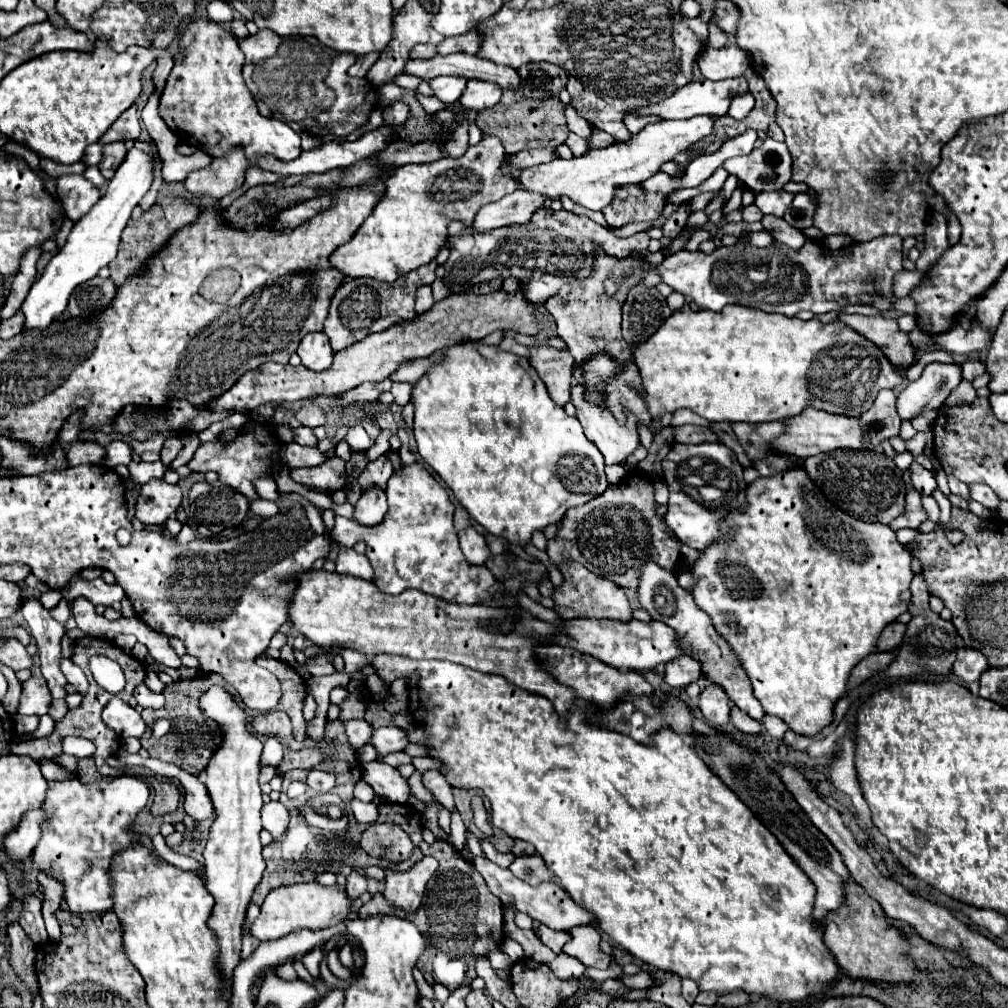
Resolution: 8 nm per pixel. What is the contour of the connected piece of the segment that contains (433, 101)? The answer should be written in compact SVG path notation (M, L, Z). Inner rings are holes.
M414 93L416 95L416 99L418 99L418 103L424 107L424 111L428 113L428 115L434 115L436 111L440 111L440 109L444 109L446 105L442 103L442 101L438 101L434 95L422 95L422 93Z

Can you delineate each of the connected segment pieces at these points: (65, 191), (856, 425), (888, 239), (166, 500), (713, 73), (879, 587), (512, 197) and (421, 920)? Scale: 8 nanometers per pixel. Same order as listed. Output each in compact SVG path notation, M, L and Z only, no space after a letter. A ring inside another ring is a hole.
M82 175L58 177L56 193L70 221L80 221L100 199L100 191Z
M806 407L800 415L792 417L786 421L786 427L792 429L792 437L778 437L774 441L774 447L782 453L796 455L796 457L808 457L808 455L818 455L834 449L866 449L870 441L866 441L862 433L862 425L858 417L846 417L846 415L832 415L826 411L818 411L812 407Z
M884 235L866 243L854 243L838 251L832 249L828 251L828 247L822 241L810 241L810 239L798 251L780 243L774 243L764 249L750 247L750 245L720 247L712 255L706 255L702 251L682 249L674 255L668 255L662 263L654 265L650 271L658 273L662 283L670 285L674 291L696 301L700 309L720 311L728 303L738 303L768 313L782 313L786 317L794 317L798 311L812 311L818 315L828 311L842 311L848 305L872 305L876 297L896 299L892 285L894 285L894 275L902 271L902 237Z
M152 479L146 485L142 485L140 499L136 503L136 517L142 523L164 525L166 519L178 511L180 503L180 485L170 485L164 479Z
M736 45L724 49L706 47L698 57L698 67L708 79L728 79L740 77L750 67L750 55L746 55Z
M798 467L796 471L788 471L788 473L778 473L774 477L758 477L752 485L748 485L748 507L744 511L730 513L722 521L722 531L726 533L726 541L704 549L692 569L696 577L694 599L712 617L712 623L718 629L718 633L730 643L730 647L738 655L738 663L748 673L752 689L754 689L754 697L762 703L764 711L768 715L782 719L788 725L788 729L794 731L796 735L806 735L806 737L818 735L832 723L836 701L848 693L848 677L854 665L858 665L862 657L868 657L870 653L874 653L882 629L890 625L890 621L896 621L898 615L908 611L908 601L902 599L902 593L910 589L910 581L914 577L912 567L910 567L912 555L896 539L896 533L890 527L882 523L858 521L846 515L844 511L836 509L832 503L828 503L824 495L820 493L820 489L808 479L802 467Z
M516 189L514 193L502 197L500 201L484 205L478 213L472 225L468 227L474 233L488 233L500 227L520 225L530 221L532 213L540 207L544 207L546 199L542 195Z
M434 841L432 845L428 843L420 843L422 853L424 855L432 855L440 861L440 867L436 869L434 877L428 881L426 885L426 893L422 899L422 905L418 911L414 913L402 913L408 921L416 923L424 941L426 941L426 951L424 957L420 957L418 961L418 969L420 971L428 971L432 967L434 979L442 985L446 985L450 991L458 989L460 985L470 985L472 979L476 979L476 957L488 957L490 951L498 951L502 945L502 907L498 897L494 897L494 893L490 893L486 881L482 881L482 875L474 869L474 865L466 859L462 859L460 851L450 843L450 841Z

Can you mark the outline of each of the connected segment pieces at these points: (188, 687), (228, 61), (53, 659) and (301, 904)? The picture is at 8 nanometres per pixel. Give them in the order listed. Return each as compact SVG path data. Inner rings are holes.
M202 675L202 677L196 677L196 679L170 683L170 685L166 685L166 691L164 691L164 695L166 695L166 705L164 705L160 711L156 711L156 709L144 709L144 711L142 711L142 719L146 721L148 729L150 729L150 725L158 719L158 713L162 713L162 717L170 721L170 731L168 731L168 735L164 735L162 739L154 739L148 729L146 729L146 733L142 735L140 743L142 743L142 747L144 747L152 757L162 757L162 761L166 761L166 763L176 763L176 765L184 767L184 769L186 769L188 773L192 773L192 775L196 775L196 769L204 769L204 767L206 767L210 755L212 755L212 753L216 751L216 747L220 745L220 735L218 735L216 725L214 725L212 721L208 721L208 719L200 713L200 707L198 707L198 697L200 697L210 685L214 685L214 681L212 681L210 675ZM178 749L182 749L182 751L186 753L188 763L178 763L178 759L176 759L176 755L174 755Z
M202 19L192 21L180 37L180 49L184 51L184 61L180 65L174 65L166 81L160 115L182 143L194 145L196 149L206 151L210 157L224 157L230 149L242 147L252 167L256 165L256 159L262 155L272 155L272 157L278 157L280 161L292 161L294 157L302 153L300 135L296 131L292 131L286 123L278 119L268 119L258 113L256 101L252 99L242 79L244 53L238 47L238 39L230 31L226 31L222 25L212 21L202 21Z
M28 595L22 601L22 615L28 621L30 633L36 639L38 655L42 661L42 675L48 681L48 687L52 691L54 699L66 697L66 677L60 671L60 639L66 633L64 625L54 621L50 613L44 609L44 605L38 601L38 597Z
M298 883L298 885L284 885L272 889L262 907L258 919L252 923L250 933L258 941L274 941L280 937L286 937L298 929L326 929L346 919L350 911L352 901L346 897L346 891L342 887L324 887L318 883Z

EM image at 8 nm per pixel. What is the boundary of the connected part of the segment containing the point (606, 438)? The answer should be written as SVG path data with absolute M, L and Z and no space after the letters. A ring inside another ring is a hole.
M572 385L572 403L576 407L576 419L582 423L586 437L600 449L604 459L624 463L628 455L640 445L636 419L626 411L626 423L620 425L606 407L586 403L582 385Z

